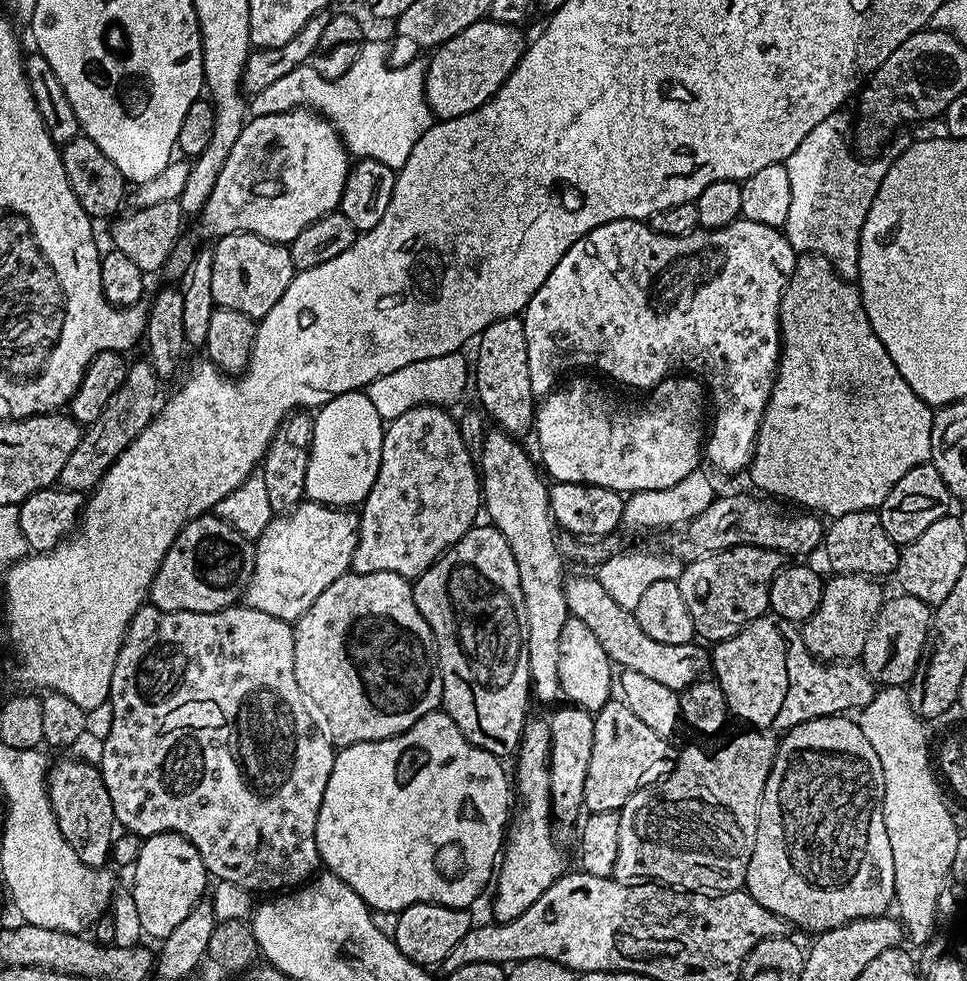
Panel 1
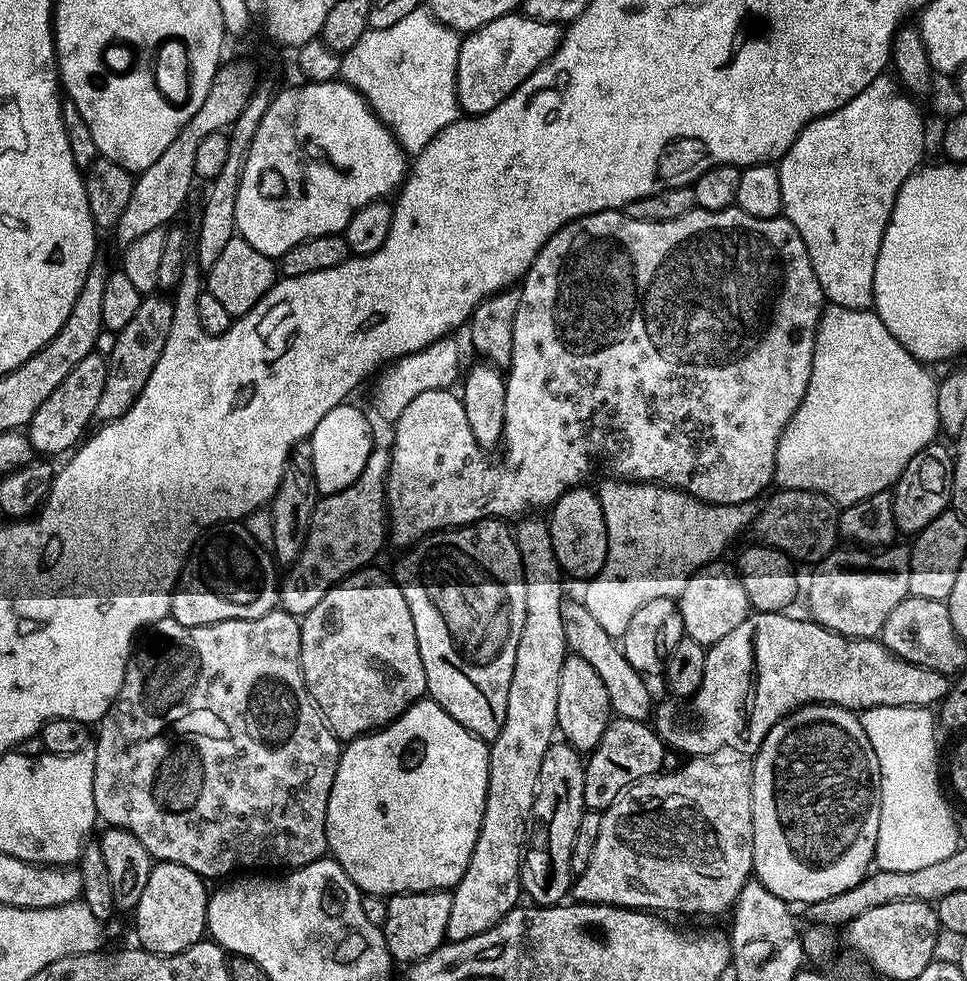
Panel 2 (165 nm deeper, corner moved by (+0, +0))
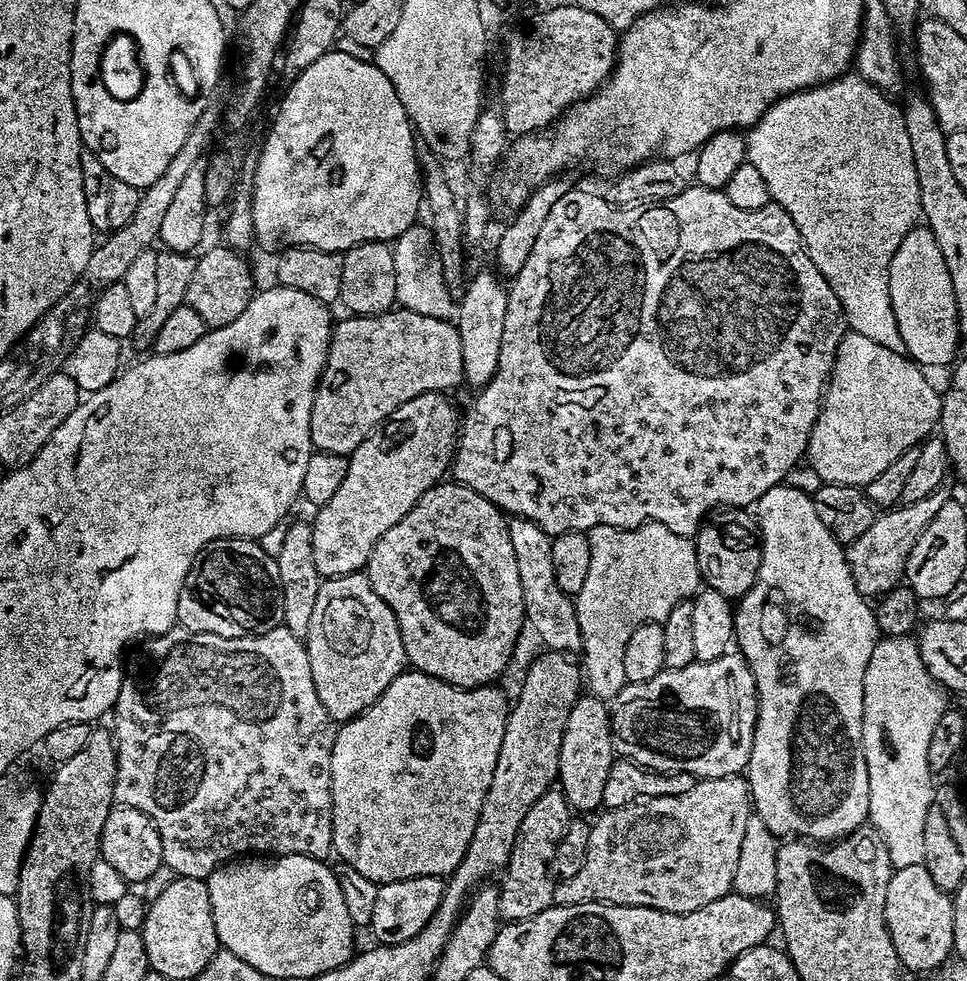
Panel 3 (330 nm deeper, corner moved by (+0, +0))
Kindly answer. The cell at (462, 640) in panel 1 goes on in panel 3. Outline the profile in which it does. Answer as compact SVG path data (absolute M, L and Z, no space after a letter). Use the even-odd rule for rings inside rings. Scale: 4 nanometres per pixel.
M441 482L426 490L422 498L374 546L374 550L368 559L366 569L368 581L372 588L394 610L394 618L398 622L398 630L402 634L402 646L408 655L408 664L417 672L425 672L427 676L433 676L439 680L445 680L447 684L452 684L455 688L482 688L491 685L508 668L508 663L512 660L512 651L516 648L516 639L520 636L520 631L526 628L526 617L524 615L524 599L522 598L522 581L518 579L518 561L514 558L514 545L510 542L510 530L505 513L499 508L495 508L482 494L470 490L465 484L459 482Z

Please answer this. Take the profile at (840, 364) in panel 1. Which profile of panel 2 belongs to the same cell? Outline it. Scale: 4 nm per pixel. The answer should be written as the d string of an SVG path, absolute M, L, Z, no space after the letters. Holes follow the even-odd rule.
M837 304L825 307L816 331L814 362L810 370L810 382L806 386L806 394L802 398L798 410L794 410L794 418L790 418L786 430L782 430L782 438L778 442L775 483L780 488L820 492L823 496L829 496L837 506L862 502L862 498L870 498L879 492L889 491L906 470L910 460L928 444L933 443L937 439L936 432L941 431L938 418L937 383L938 381L932 376L931 371L921 361L916 360L914 354L910 354L910 350L906 350L906 346L902 346L898 342L898 338L894 338L894 334L890 334L890 330L886 330L886 326L876 316L875 311L863 308L843 308Z

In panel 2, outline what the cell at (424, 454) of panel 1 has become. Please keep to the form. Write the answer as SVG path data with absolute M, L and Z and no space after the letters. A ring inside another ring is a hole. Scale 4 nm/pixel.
M738 207L723 208L722 210L706 210L705 208L695 208L682 218L670 218L668 222L642 222L638 218L630 218L623 210L615 212L595 212L589 216L583 216L577 220L572 220L569 224L563 224L554 235L542 246L538 258L530 266L530 270L525 274L522 287L520 288L520 305L518 314L514 318L514 350L512 351L512 361L506 369L506 422L504 423L504 438L502 449L504 448L504 460L495 464L491 460L489 453L478 446L474 434L470 434L470 426L466 422L466 410L462 406L459 395L449 389L429 390L424 394L418 395L407 403L406 408L391 429L392 444L390 443L390 470L388 471L388 481L386 482L386 528L390 533L390 540L400 547L400 550L407 549L416 543L417 540L424 539L425 536L432 535L433 532L443 532L450 528L463 528L465 524L476 524L479 520L491 520L493 518L509 518L508 516L523 517L525 514L532 514L535 508L547 509L556 503L557 498L571 488L583 485L584 480L592 472L592 460L600 463L600 468L609 477L617 480L631 480L633 482L651 482L653 484L663 484L670 488L679 488L681 492L688 492L694 498L704 500L707 504L741 504L747 500L755 500L761 494L769 491L768 483L773 483L776 474L776 451L778 442L782 438L782 430L794 418L794 410L802 402L806 394L806 386L810 382L810 370L814 362L814 342L816 341L816 331L820 325L820 316L826 307L824 291L814 274L814 266L810 262L810 254L806 250L806 242L802 242L802 234L794 230L794 226L789 220L784 219L783 215L774 218L754 218L746 214Z

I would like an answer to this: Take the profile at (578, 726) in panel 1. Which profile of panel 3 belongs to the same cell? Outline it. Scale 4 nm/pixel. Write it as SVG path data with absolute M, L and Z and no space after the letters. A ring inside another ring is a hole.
M556 786L549 788L542 798L538 798L538 802L534 802L534 806L530 806L530 810L526 810L526 818L522 818L522 826L518 826L512 856L502 872L504 884L498 898L501 921L534 918L534 914L542 914L542 910L552 907L558 883L558 877L552 871L554 854L558 850L558 842L562 842L562 834L566 834L566 826L573 818L574 812L568 807L568 799Z

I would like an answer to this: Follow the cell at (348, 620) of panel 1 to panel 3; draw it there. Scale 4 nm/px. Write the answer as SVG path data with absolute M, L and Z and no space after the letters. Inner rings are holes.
M363 571L334 576L321 583L314 614L310 614L306 643L314 690L318 690L318 698L330 718L337 722L353 720L359 712L366 711L408 664L394 610L378 598Z

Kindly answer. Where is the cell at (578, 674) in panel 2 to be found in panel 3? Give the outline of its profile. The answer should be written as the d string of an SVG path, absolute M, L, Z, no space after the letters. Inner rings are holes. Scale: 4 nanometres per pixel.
M581 695L570 710L570 718L566 718L566 730L562 734L560 747L558 784L564 797L568 799L568 807L580 814L595 813L604 803L606 778L610 778L613 763L614 745L609 705L594 695Z

